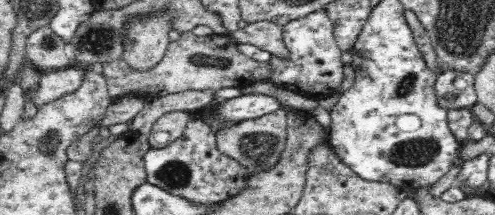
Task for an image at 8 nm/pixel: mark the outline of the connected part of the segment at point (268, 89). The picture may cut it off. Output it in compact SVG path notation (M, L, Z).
M255 82L244 89L240 89L241 94L267 94L267 96L273 96L282 105L292 106L294 108L301 108L311 112L317 101L313 97L302 95L295 91L289 90L281 85L277 85L271 82Z

